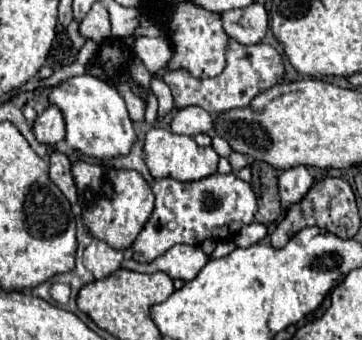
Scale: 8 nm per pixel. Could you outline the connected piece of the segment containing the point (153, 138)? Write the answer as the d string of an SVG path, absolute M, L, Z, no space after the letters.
M151 128L145 136L143 152L145 152L145 156L143 156L145 164L153 178L175 178L179 182L189 182L189 180L201 180L201 178L217 172L219 156L211 146L201 148L201 146L197 146L197 142L193 142L191 136L179 136L179 134L173 134L171 130Z

